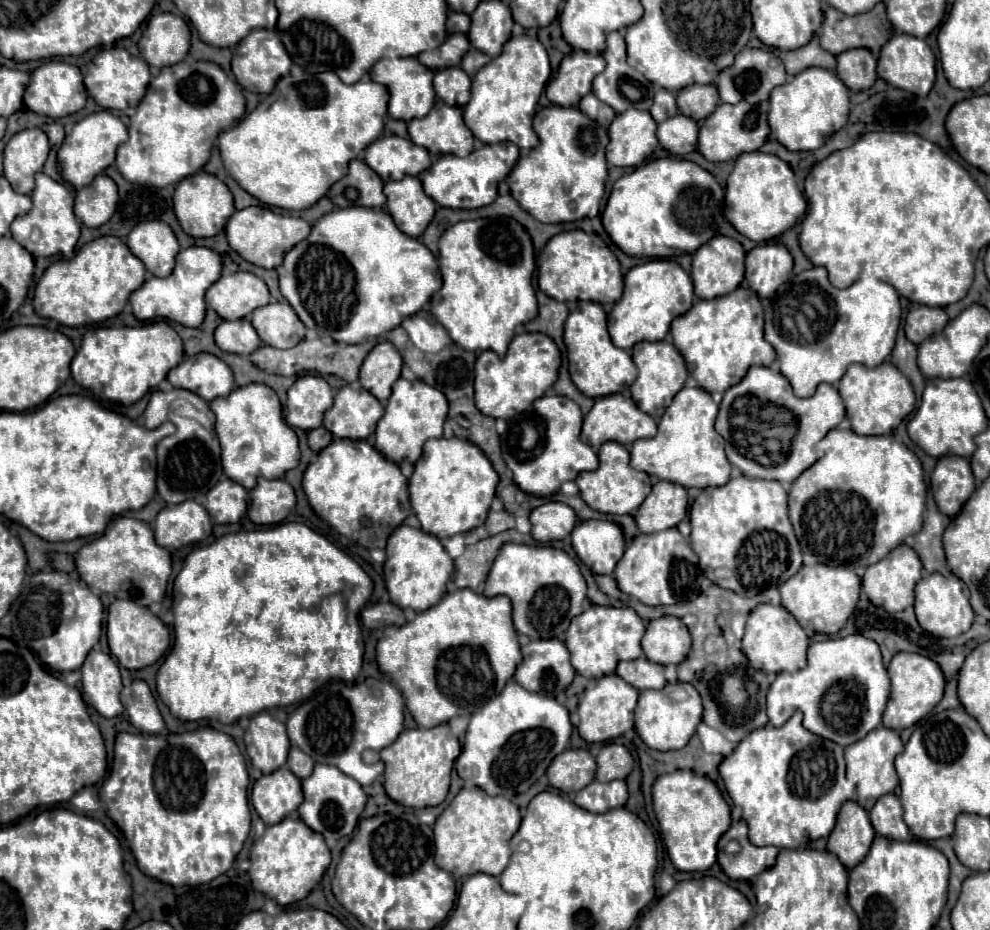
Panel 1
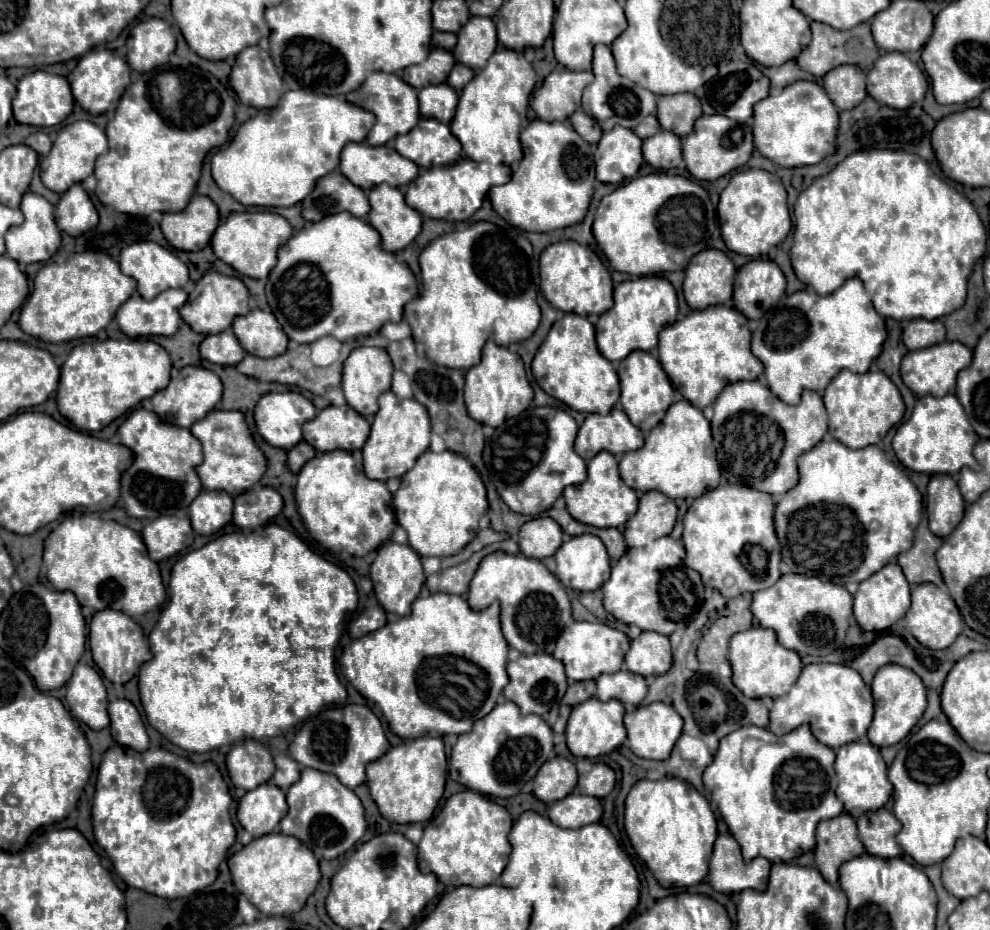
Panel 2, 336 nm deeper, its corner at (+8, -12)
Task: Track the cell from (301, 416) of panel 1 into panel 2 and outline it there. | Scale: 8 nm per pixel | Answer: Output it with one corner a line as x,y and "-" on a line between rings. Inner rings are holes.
268,392
254,406
254,422
262,440
270,446
290,450
302,440
302,424
316,416
314,404
300,392

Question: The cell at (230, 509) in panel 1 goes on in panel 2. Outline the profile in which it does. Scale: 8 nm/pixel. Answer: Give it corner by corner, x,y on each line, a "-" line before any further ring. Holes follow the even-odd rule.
202,490
188,508
192,530
212,536
232,520
232,496
226,492

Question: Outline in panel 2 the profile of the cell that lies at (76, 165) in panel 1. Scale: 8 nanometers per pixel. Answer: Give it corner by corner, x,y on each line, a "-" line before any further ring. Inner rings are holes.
78,120
78,122
66,124
58,132
58,138
54,140
50,154
40,160
40,176
44,186
58,194
66,192
66,188
70,188
76,182
82,182
94,172
94,162
100,154
106,154
106,148
108,148
106,134
94,122

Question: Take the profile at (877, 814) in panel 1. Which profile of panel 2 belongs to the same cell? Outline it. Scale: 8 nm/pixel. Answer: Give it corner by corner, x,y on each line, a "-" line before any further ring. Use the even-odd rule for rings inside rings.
886,808
866,812
858,818
860,840
866,846
866,852
880,858
900,856
902,850
896,842
896,834
900,832
900,828
902,824
898,824
898,818

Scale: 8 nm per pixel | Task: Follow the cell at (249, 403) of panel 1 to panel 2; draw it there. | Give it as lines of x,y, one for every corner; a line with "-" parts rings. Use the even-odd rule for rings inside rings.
214,410
210,412
210,416
194,422
190,432
194,434
194,438
200,440
204,452
204,462
196,468
204,490
224,490
230,496
238,496
240,492
252,488
266,472
266,458
256,446
244,422
244,414
234,410

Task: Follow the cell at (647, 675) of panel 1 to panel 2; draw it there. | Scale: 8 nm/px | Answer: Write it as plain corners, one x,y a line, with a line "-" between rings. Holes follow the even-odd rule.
618,670
614,674
602,674
596,678
596,698
606,700
618,700
622,704
640,704
648,692
644,676
638,676
628,670

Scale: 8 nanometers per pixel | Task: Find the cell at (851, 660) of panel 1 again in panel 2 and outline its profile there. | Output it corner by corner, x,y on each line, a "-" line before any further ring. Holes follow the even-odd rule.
808,664
804,666
794,688
786,696
774,700
768,730
776,736
782,736
802,724
810,724
812,734
822,744
840,748
842,744
856,742
866,736
866,730
872,722
872,712
872,692
856,670
844,664

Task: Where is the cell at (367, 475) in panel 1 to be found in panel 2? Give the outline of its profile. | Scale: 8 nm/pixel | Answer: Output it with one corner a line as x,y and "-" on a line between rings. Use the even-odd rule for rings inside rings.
334,450
326,452
326,454
316,454
310,462
306,462
298,474
296,504
298,504
298,512
300,512
308,532
312,534
312,538
316,542
320,542
324,548
330,548
334,552
346,550
352,556
366,556
366,554
374,552
382,542
386,542
390,538
390,534
396,526
392,494
388,492
384,482
366,478
361,450
352,452

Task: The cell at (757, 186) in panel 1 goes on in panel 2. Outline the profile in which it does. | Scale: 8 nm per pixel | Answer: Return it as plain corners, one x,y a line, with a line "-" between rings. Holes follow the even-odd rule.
758,168
736,172
730,178
730,184
720,192
718,220
722,238
732,252
752,258
766,256
768,250
780,244
792,228
790,210
786,204
786,190
780,178
776,174

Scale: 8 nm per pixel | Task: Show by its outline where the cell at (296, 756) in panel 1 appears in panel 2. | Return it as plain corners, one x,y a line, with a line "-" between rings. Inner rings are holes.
288,754
276,756
274,764
276,764
276,772
272,776
272,782
286,792
300,778
300,764
294,758
290,758

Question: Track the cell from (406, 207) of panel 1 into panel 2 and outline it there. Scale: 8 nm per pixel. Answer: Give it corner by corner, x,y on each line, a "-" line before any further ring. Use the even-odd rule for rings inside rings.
378,184
368,194
370,200
370,224
382,236
382,248
386,252
400,252
406,248
422,228
422,216
404,202
404,194
388,184

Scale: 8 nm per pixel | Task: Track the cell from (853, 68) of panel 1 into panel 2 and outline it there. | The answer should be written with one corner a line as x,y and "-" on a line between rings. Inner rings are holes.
844,64
824,76
824,90
838,110
850,110
866,98
866,74
858,66

